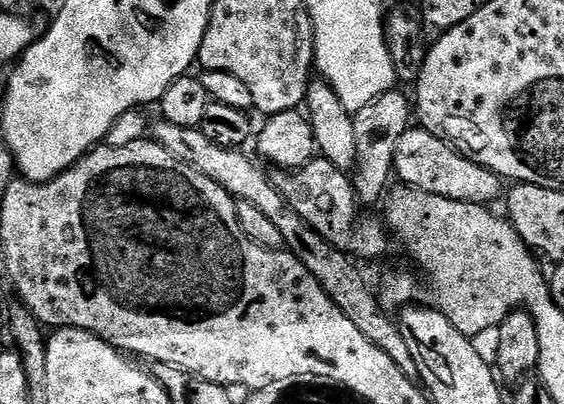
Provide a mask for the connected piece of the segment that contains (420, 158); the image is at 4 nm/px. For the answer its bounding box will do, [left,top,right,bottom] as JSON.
[393,128,503,206]

